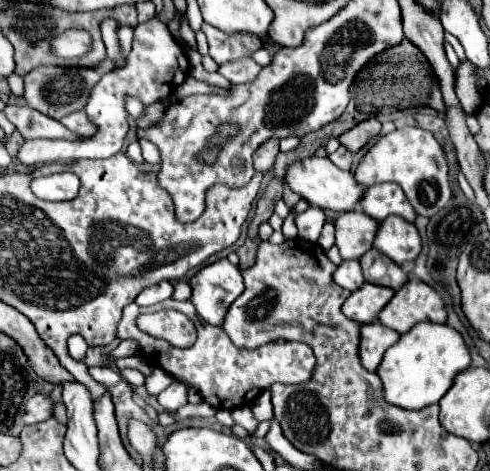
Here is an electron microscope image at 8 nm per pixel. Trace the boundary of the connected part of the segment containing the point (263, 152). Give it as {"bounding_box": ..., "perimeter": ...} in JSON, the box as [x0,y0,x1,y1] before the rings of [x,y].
{"bounding_box":[254,139,278,173],"perimeter":[[[268,139],[254,151],[254,169],[266,173],[268,169],[272,169],[276,155],[278,155],[278,139]]]}

